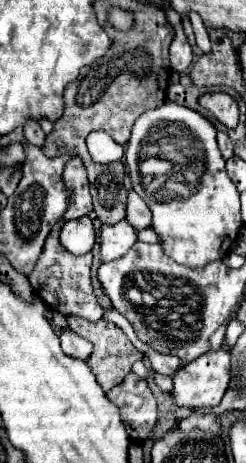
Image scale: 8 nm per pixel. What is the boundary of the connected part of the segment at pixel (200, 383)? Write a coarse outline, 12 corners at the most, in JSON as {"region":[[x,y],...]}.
{"region":[[224,347],[182,365],[172,401],[216,407],[230,381]]}

